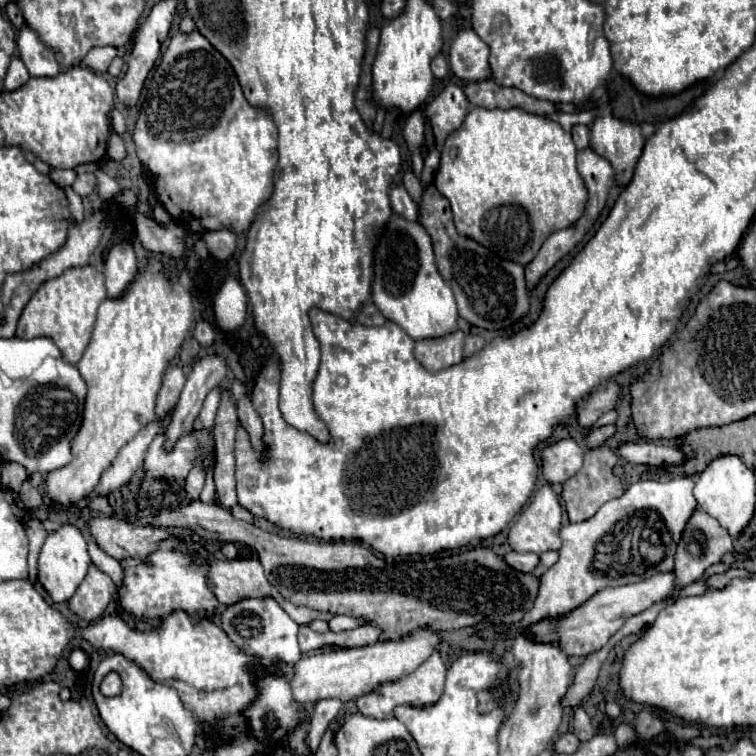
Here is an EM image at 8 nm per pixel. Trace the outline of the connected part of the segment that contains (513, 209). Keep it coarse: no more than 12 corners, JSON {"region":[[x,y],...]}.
{"region":[[474,107],[434,187],[528,265],[588,189],[558,123]]}

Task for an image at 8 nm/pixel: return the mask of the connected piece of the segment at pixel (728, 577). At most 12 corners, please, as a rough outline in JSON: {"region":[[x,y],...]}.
{"region":[[728,569],[710,575],[704,583],[708,589],[724,589],[734,577],[750,577],[744,569]]}

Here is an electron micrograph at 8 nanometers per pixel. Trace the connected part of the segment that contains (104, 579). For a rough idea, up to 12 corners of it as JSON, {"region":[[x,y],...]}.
{"region":[[90,565],[68,607],[96,621],[116,595],[108,575]]}

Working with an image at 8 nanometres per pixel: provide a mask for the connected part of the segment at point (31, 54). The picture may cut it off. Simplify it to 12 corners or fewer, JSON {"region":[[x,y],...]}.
{"region":[[28,25],[18,51],[32,77],[60,73],[56,53]]}

